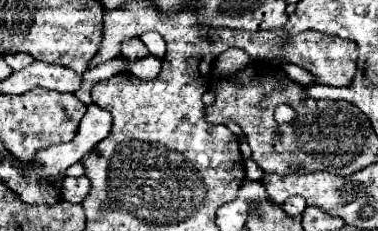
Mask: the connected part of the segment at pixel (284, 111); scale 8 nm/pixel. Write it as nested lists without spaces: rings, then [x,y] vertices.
[[[280,105],[276,108],[274,117],[280,124],[291,123],[295,119],[295,111],[288,105]]]

